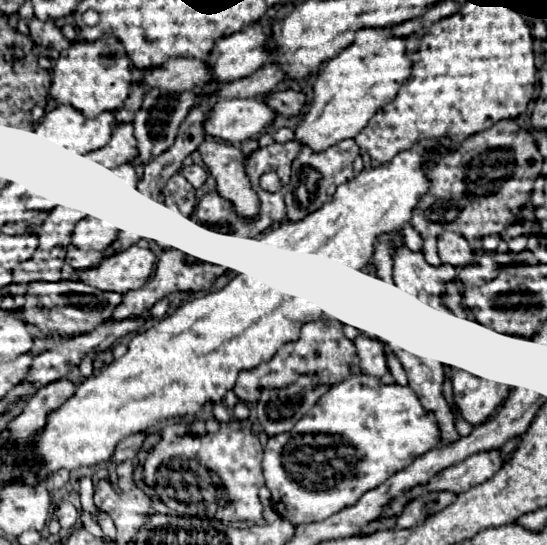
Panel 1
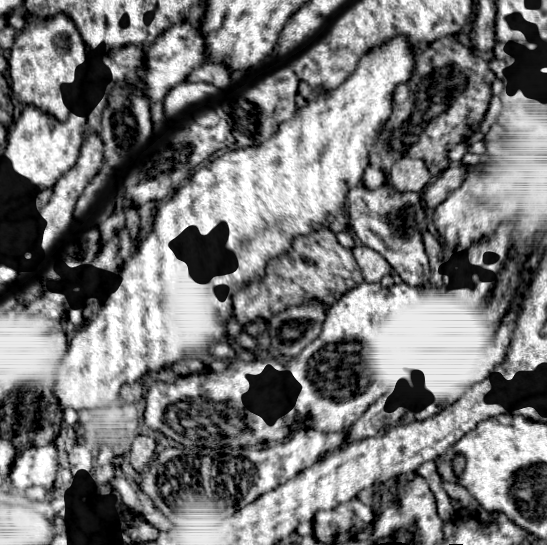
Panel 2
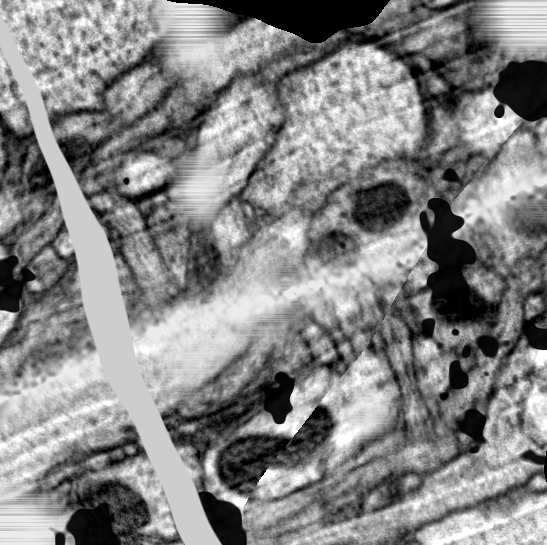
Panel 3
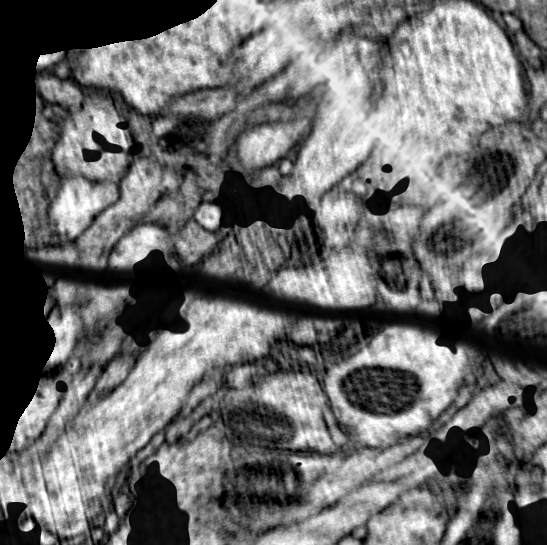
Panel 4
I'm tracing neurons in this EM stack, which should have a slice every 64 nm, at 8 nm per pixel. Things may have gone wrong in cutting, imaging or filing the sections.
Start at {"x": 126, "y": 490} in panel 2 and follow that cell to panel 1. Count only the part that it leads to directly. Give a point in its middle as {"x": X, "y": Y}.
{"x": 91, "y": 526}

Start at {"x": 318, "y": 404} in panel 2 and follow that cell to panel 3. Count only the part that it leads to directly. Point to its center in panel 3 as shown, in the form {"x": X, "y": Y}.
{"x": 332, "y": 407}

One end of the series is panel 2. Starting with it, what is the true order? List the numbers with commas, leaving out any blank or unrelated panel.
2, 1, 3, 4

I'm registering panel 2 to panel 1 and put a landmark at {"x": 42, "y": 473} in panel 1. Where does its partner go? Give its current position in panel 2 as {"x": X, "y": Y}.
{"x": 48, "y": 419}

